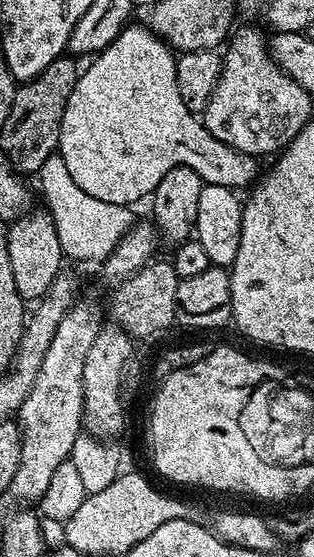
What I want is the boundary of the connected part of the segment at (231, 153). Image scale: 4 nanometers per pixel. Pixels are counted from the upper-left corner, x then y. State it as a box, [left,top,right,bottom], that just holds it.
[57,26,259,206]

